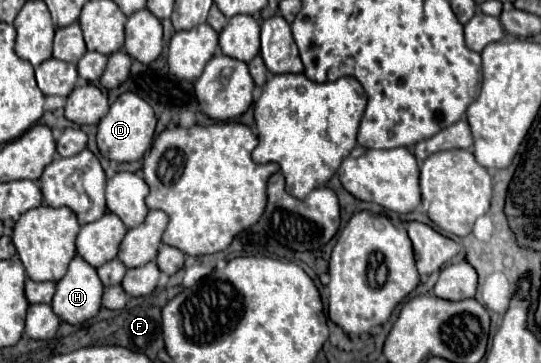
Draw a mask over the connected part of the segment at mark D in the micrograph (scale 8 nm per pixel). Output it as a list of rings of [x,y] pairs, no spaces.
[[[126,91],[110,105],[110,111],[98,123],[98,149],[106,159],[118,163],[138,161],[154,141],[154,127],[156,127],[156,117],[152,107],[136,93]]]

